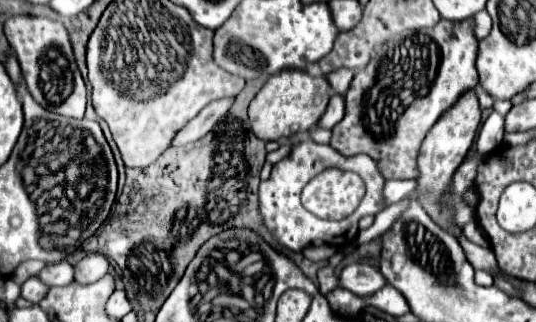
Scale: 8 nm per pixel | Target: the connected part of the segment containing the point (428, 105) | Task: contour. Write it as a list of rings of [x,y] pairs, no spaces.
[[[442,19],[436,27],[404,31],[390,37],[382,47],[378,47],[370,63],[360,69],[352,83],[346,99],[346,115],[334,125],[330,145],[342,155],[368,153],[380,167],[386,179],[418,179],[418,151],[428,133],[428,129],[470,89],[478,83],[478,71],[474,67],[478,41],[470,31],[472,19],[466,23],[450,23]]]

